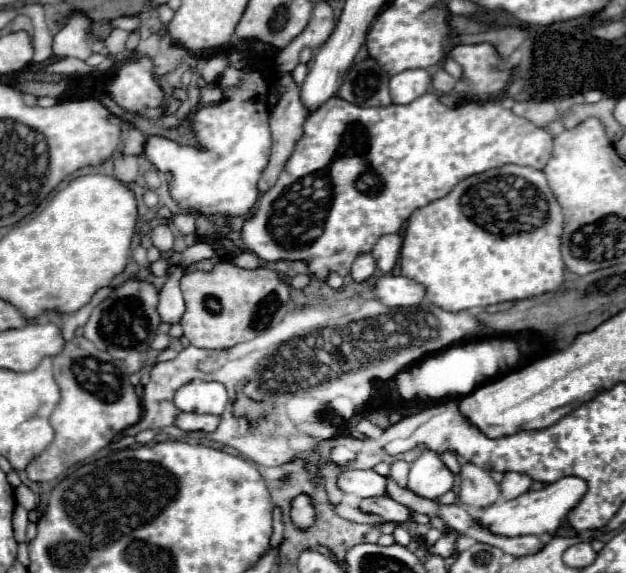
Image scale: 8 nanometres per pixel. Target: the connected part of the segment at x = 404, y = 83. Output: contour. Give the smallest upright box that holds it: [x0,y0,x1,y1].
[389,70,431,104]

